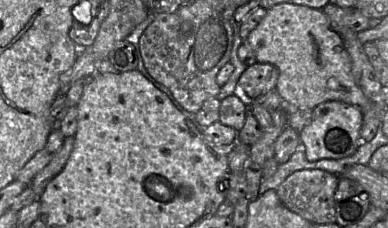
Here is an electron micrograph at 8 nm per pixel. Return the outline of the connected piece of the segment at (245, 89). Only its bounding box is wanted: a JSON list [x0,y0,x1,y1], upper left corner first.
[238,63,279,106]

